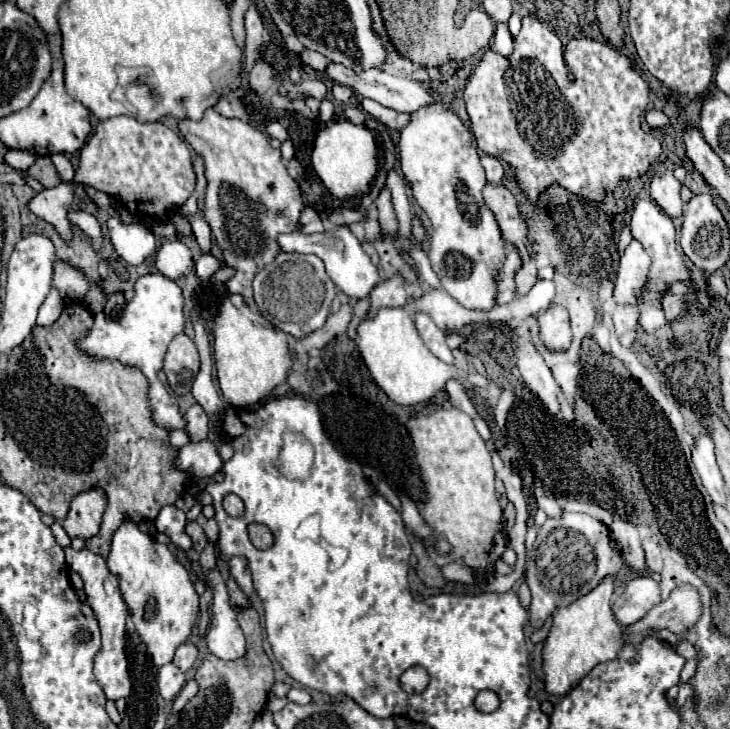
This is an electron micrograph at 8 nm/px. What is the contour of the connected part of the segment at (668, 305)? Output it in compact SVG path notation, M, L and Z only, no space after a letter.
M678 282L664 296L664 310L666 310L668 322L672 322L678 316L678 312L682 310L682 306L684 306L684 300L682 298L684 298L684 294L686 294L686 284Z

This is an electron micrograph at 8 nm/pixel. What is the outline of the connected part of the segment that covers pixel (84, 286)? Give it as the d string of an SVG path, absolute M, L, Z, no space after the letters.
M56 260L54 264L54 286L60 290L63 298L83 300L90 288L86 274L80 268L66 264L64 260Z

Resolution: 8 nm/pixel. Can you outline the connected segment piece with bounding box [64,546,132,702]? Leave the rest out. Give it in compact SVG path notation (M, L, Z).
M70 546L64 548L66 554L66 562L70 566L72 572L78 572L84 580L84 592L86 592L86 602L90 604L90 608L94 610L94 616L100 624L100 634L102 634L102 646L100 652L94 658L94 674L96 680L100 682L104 694L108 700L120 700L120 698L128 698L132 694L132 680L130 680L130 672L128 672L128 656L126 656L126 618L130 616L130 610L120 594L120 586L116 576L106 568L106 562L102 556L90 552L88 548L76 552Z

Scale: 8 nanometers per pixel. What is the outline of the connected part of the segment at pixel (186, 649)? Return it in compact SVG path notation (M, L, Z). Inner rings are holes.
M182 644L178 650L176 650L176 654L174 654L174 664L180 668L180 670L190 670L192 666L194 666L194 662L196 662L196 658L198 658L198 648L196 648L196 644Z

